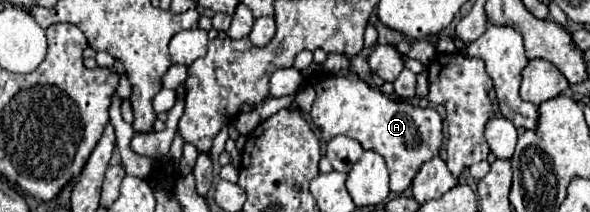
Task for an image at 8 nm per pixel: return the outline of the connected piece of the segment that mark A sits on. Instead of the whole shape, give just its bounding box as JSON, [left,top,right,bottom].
[310,75,444,193]

